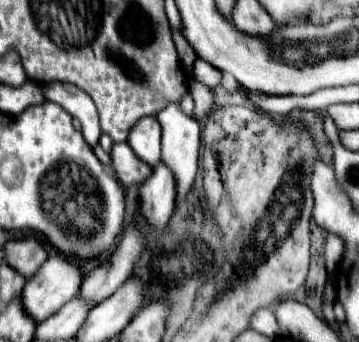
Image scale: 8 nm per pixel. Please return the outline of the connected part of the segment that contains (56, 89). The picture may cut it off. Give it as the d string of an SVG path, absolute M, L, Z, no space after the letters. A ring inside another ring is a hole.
M52 81L52 83L44 85L42 91L44 91L46 101L62 105L72 117L80 119L82 135L88 145L92 145L92 147L98 145L102 129L98 123L98 111L86 91L82 91L80 87L76 87L72 83L60 83L60 81Z

